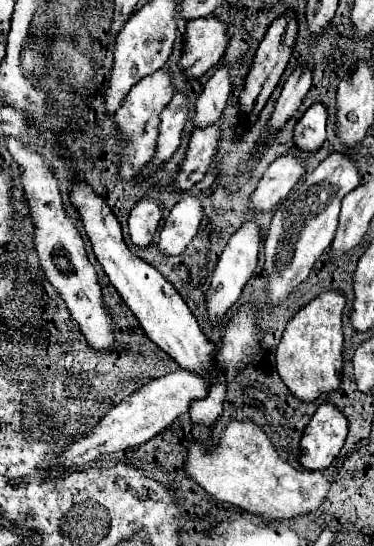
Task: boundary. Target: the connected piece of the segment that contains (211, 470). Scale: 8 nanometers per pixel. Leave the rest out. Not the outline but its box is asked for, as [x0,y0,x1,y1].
[186,421,330,521]

